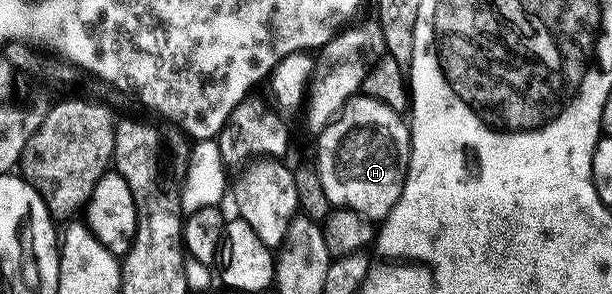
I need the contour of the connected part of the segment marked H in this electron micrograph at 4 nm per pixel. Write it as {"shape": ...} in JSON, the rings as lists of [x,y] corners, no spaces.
{"shape":[[[355,95],[317,137],[316,168],[331,206],[351,209],[375,223],[386,218],[404,191],[410,166],[410,127],[403,114],[371,97]]]}

